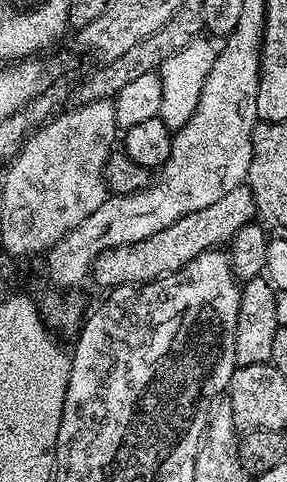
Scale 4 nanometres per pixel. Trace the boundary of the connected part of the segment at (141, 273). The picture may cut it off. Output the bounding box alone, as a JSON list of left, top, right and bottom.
[92,187,255,290]

